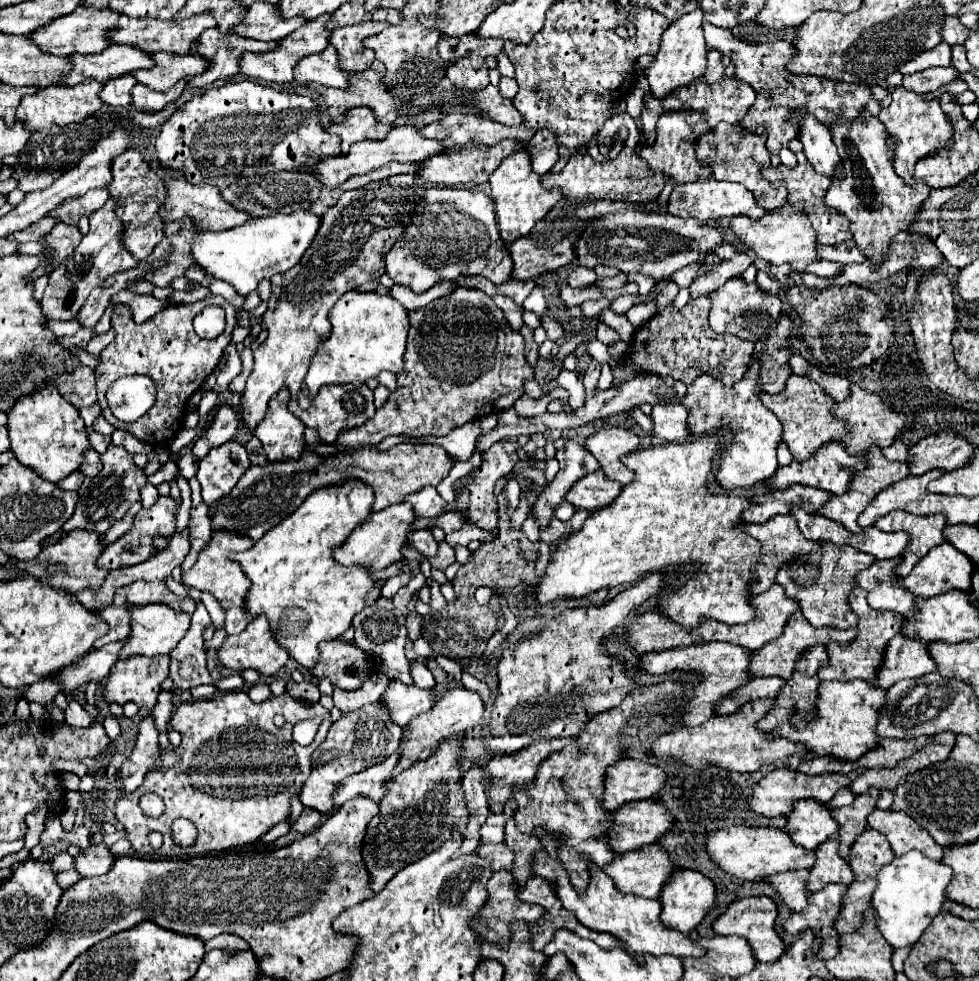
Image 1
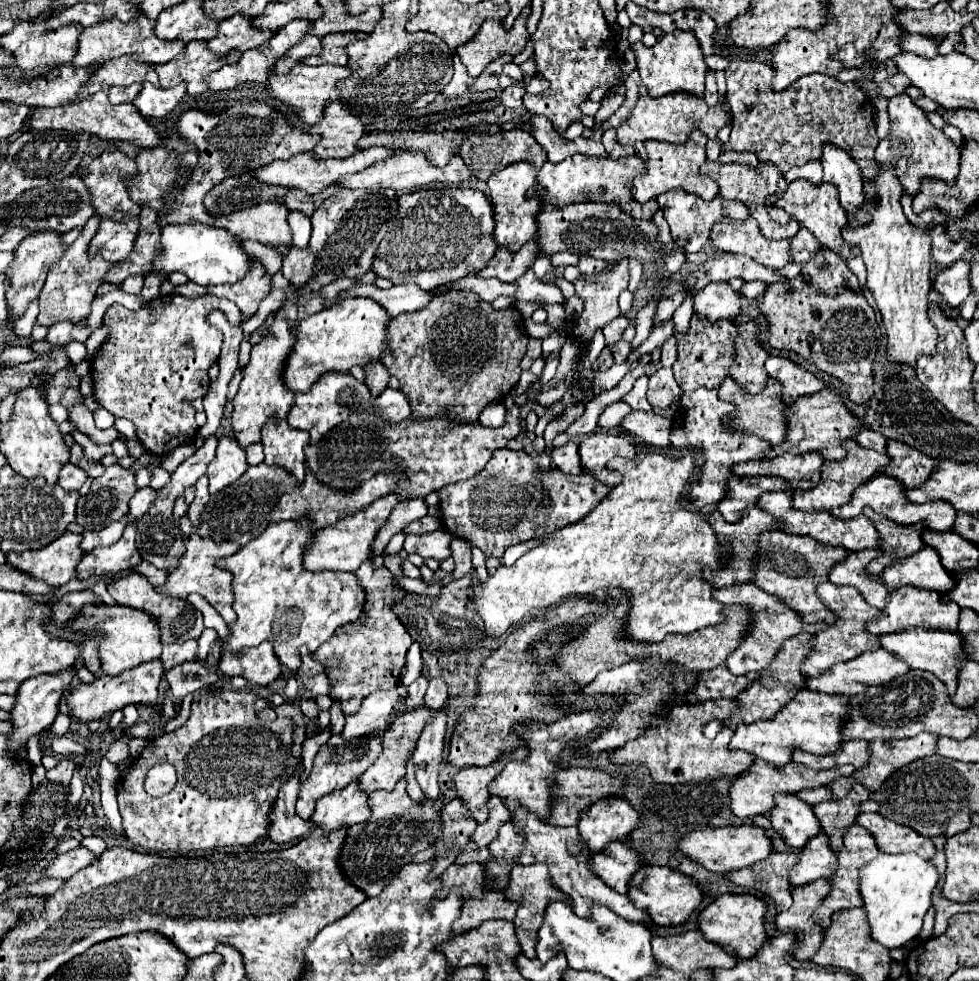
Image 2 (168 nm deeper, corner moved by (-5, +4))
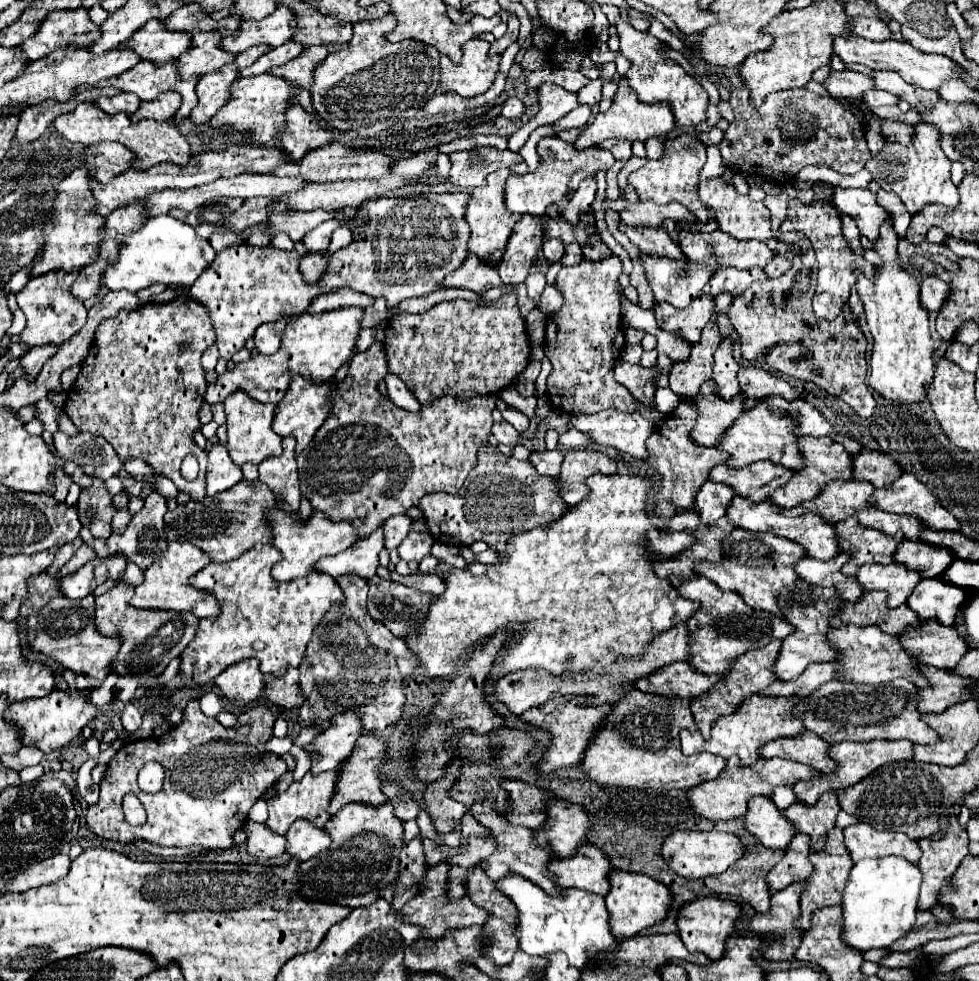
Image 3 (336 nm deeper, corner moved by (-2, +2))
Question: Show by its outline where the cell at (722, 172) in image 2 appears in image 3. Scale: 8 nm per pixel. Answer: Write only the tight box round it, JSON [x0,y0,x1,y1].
[698,176,782,254]

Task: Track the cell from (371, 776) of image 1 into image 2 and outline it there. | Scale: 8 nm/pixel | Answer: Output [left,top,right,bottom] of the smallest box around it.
[309,782,369,834]

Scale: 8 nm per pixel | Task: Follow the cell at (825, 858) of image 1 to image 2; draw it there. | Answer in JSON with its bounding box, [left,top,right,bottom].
[789,834,837,886]

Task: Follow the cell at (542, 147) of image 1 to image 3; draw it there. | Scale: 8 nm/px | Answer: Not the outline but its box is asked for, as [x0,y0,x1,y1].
[450,148,526,190]

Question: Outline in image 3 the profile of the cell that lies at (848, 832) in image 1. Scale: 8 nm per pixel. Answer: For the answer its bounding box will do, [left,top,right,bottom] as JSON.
[784,792,840,852]

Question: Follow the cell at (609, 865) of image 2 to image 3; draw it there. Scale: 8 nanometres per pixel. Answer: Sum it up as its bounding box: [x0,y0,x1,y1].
[550,844,612,896]

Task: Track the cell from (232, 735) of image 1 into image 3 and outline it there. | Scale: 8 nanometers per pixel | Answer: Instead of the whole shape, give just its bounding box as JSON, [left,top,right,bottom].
[86,698,288,850]

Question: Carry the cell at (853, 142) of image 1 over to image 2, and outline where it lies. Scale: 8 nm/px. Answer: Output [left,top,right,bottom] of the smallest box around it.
[843,166,937,368]

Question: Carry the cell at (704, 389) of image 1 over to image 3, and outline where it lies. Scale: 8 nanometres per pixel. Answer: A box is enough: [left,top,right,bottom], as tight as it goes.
[646,400,730,518]

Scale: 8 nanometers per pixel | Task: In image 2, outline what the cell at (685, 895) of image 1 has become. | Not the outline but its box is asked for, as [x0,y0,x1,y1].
[627,866,701,926]

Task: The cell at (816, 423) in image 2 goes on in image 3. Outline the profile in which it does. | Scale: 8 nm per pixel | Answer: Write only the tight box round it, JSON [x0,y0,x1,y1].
[718,402,806,468]

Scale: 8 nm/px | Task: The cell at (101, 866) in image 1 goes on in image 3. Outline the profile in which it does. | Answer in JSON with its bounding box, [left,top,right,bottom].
[6,854,72,892]

